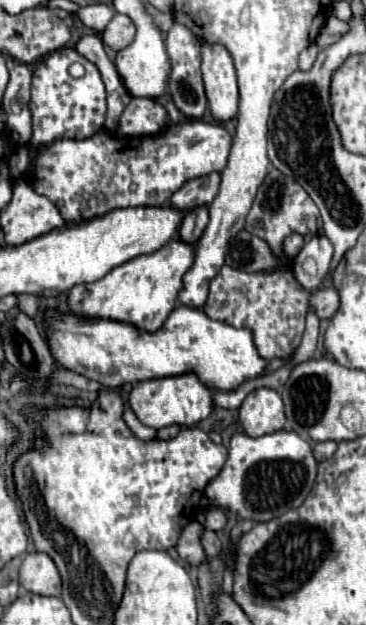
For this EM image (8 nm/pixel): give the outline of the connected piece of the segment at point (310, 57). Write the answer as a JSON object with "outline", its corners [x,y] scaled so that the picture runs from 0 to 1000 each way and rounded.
{"outline":[[[852,69],[847,75],[836,75],[831,82],[825,82],[825,88],[820,88],[820,110],[825,114],[842,114],[852,104],[858,104],[858,94],[863,94],[863,88],[869,88],[869,75]]]}

